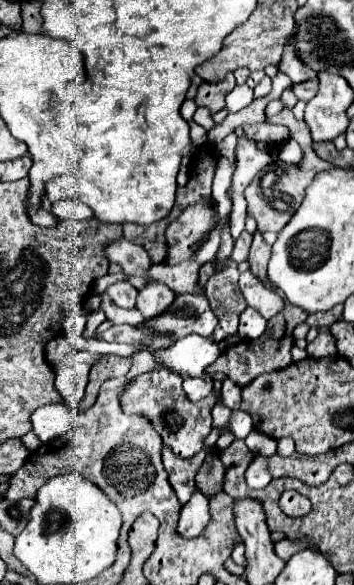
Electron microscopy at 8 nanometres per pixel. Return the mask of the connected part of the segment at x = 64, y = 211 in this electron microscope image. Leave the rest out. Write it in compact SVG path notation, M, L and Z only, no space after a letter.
M65 199L53 205L53 215L59 219L79 219L79 221L89 221L93 219L91 207L87 207L83 201L79 199Z

